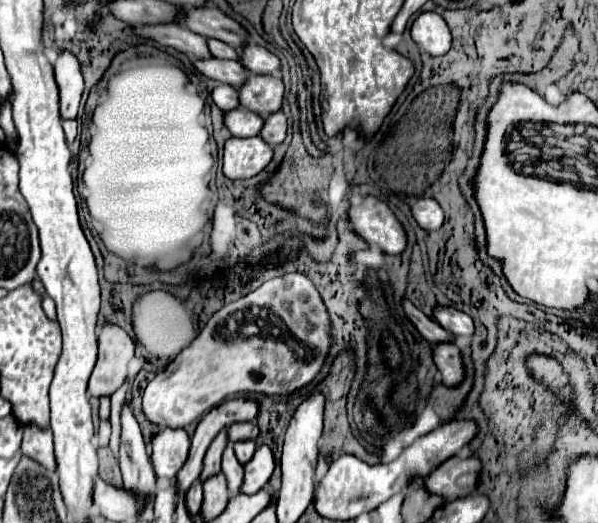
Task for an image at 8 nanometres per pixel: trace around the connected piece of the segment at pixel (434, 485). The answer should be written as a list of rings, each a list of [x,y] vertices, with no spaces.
[[[454,455],[426,477],[426,489],[432,495],[442,495],[446,501],[466,497],[476,491],[478,467],[480,463],[476,457],[460,459]]]

